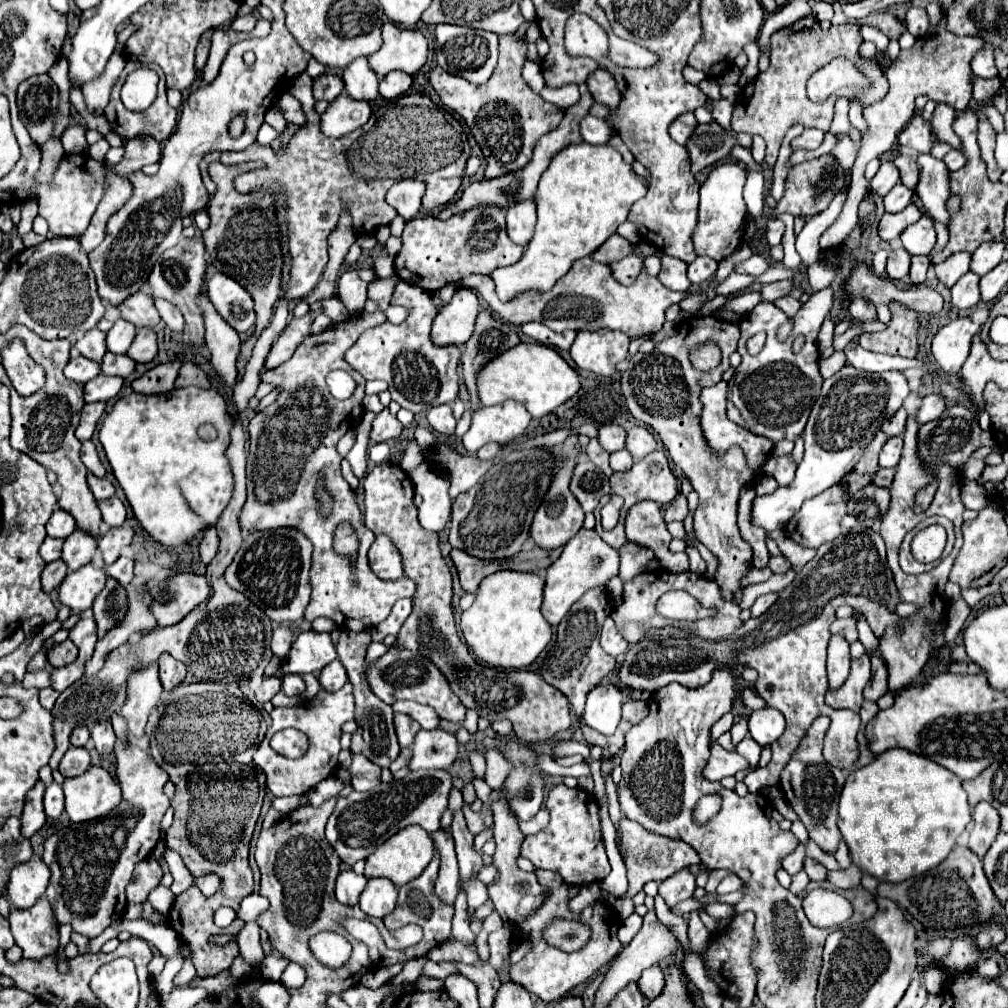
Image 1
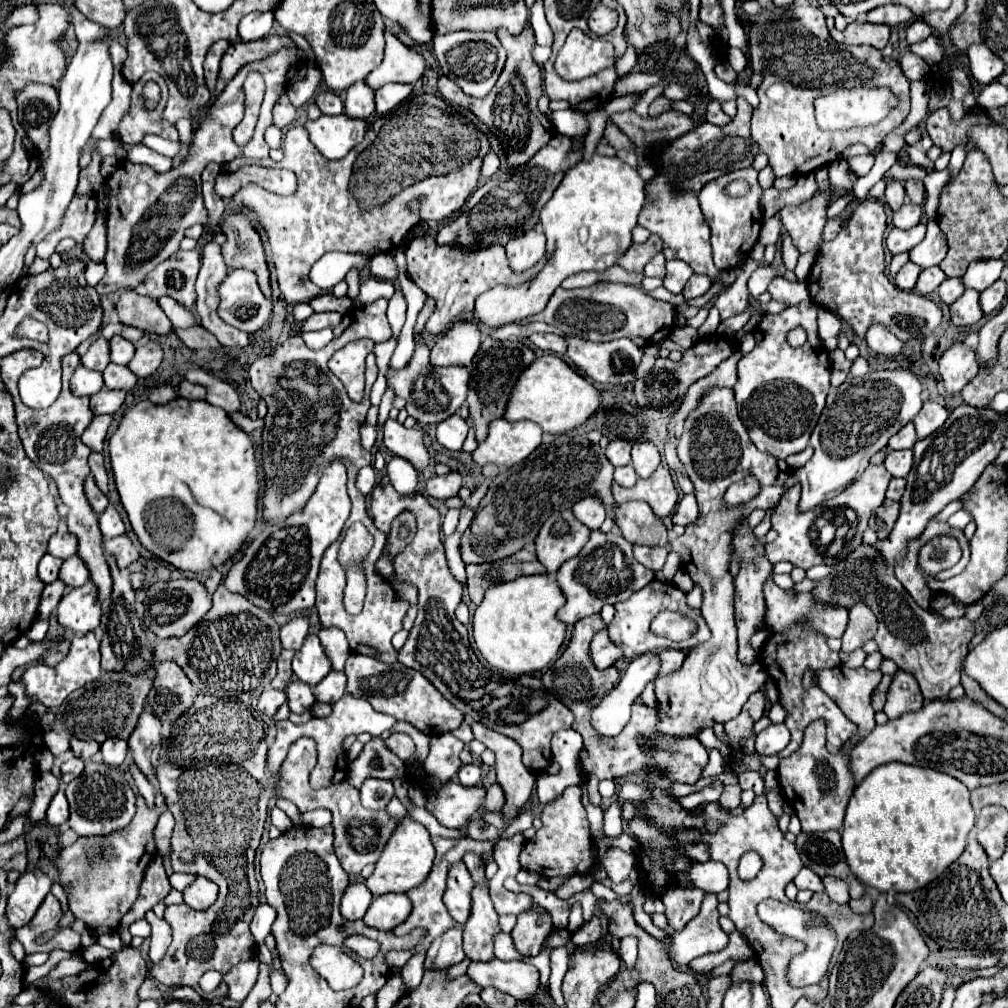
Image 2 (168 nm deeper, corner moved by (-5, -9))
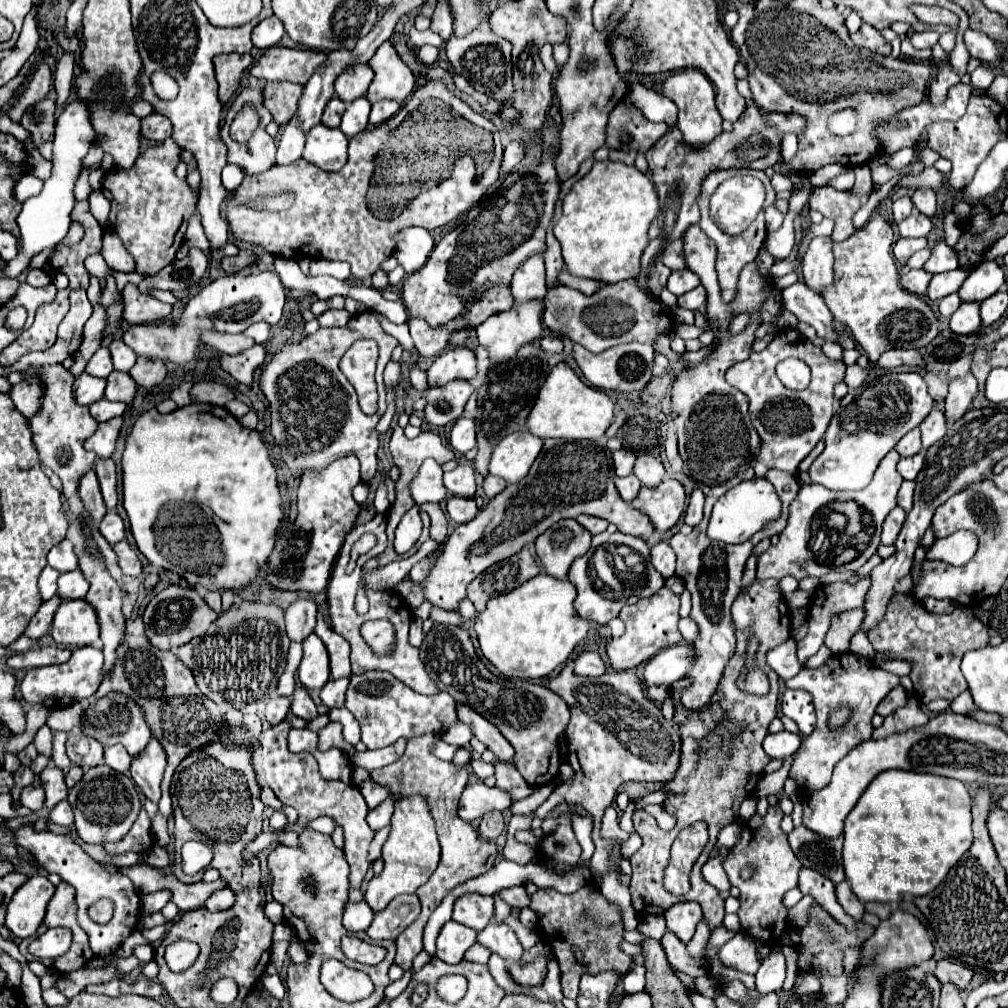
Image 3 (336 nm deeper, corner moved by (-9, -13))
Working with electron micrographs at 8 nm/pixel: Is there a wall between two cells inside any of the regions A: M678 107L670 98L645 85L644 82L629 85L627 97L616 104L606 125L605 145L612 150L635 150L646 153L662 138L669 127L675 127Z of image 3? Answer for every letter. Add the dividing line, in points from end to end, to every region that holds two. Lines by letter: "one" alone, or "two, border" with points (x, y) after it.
A: two, border (627, 96), (629, 101), (645, 117), (654, 122), (663, 122), (668, 127)

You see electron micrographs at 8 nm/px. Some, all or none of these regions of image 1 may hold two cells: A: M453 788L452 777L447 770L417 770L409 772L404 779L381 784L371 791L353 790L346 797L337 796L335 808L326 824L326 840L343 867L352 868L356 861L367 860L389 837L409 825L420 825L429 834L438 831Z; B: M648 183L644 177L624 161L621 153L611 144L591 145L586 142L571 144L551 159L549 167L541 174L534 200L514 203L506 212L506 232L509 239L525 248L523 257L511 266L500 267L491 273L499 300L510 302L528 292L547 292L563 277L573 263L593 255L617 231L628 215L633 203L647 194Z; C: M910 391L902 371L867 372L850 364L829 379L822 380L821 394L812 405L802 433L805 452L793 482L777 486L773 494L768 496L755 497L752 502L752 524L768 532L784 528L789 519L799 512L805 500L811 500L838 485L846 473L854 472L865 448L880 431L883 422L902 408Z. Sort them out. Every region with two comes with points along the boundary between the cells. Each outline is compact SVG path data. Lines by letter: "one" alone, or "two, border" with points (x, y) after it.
A: one
B: two, border (534, 200), (535, 226), (532, 237), (525, 248)
C: one

